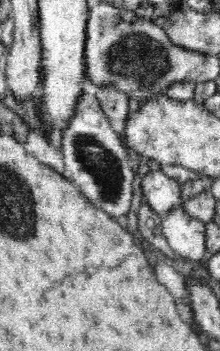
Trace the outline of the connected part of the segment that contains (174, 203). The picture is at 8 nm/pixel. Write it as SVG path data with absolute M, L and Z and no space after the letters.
M147 159L147 164L150 167L150 172L148 172L144 177L142 177L141 187L143 197L146 198L146 202L150 204L151 208L154 208L156 212L161 215L167 214L171 209L181 205L182 201L180 199L180 185L178 180L168 177L161 170L161 163L156 161L156 159Z

